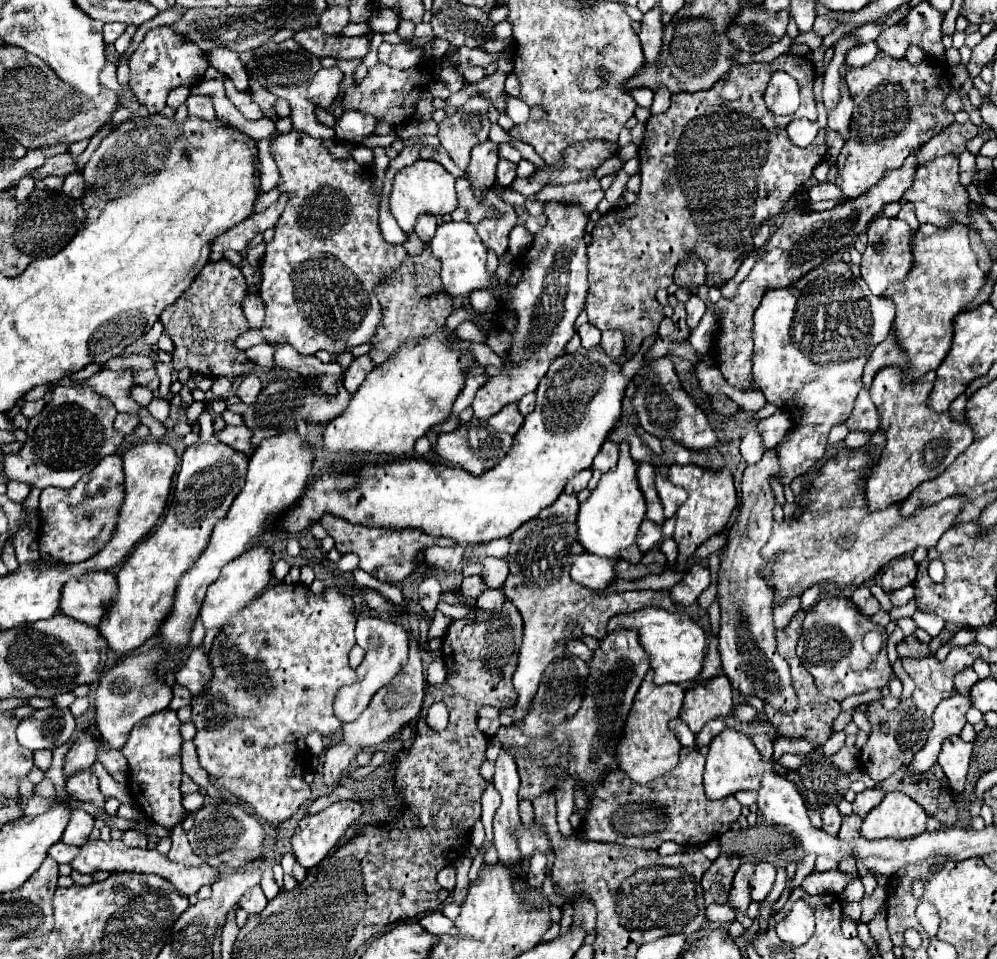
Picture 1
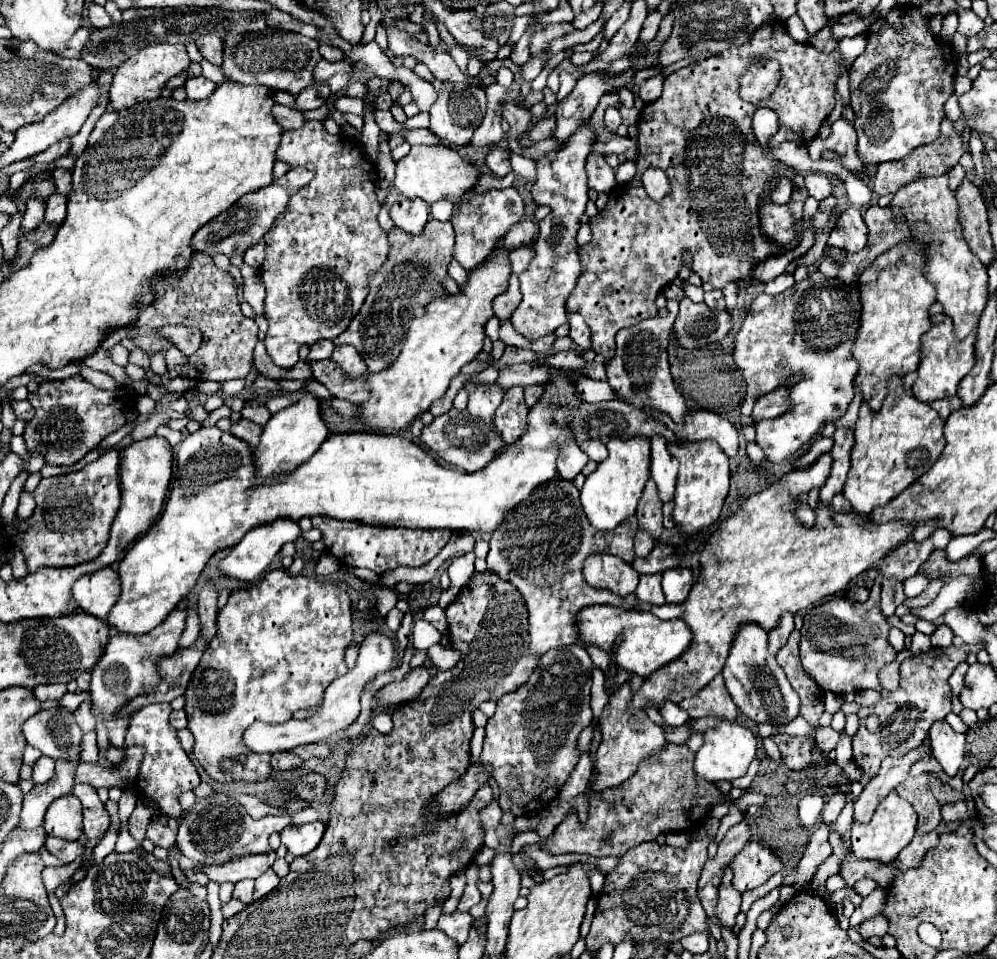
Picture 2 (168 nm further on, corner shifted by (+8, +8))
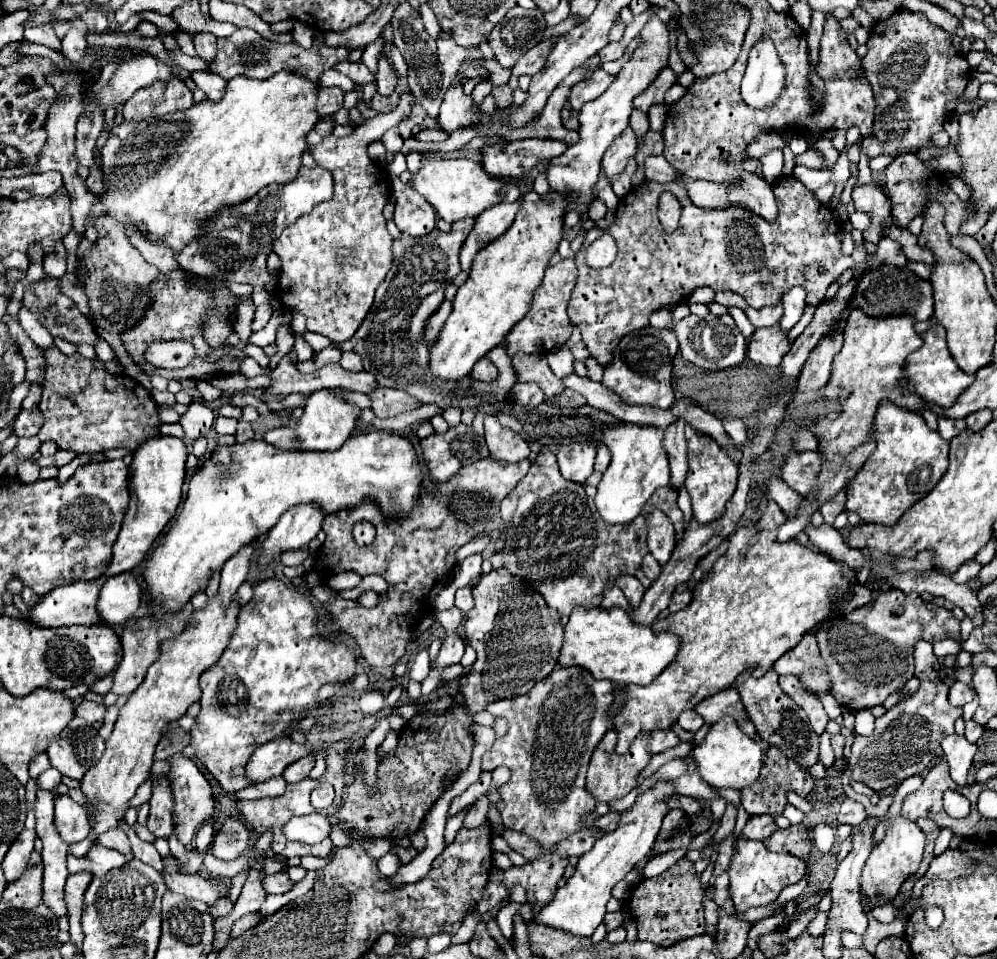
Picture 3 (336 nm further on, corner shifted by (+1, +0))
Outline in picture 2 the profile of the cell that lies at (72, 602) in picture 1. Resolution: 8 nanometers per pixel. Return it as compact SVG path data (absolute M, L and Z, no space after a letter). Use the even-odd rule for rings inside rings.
M111 567L83 575L73 583L73 589L71 589L71 595L77 607L99 619L105 619L105 615L117 601L119 593L121 593L119 575Z

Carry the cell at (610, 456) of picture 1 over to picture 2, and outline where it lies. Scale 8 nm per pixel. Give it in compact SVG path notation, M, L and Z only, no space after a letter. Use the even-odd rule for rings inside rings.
M589 439L589 441L583 441L583 443L579 443L579 447L581 447L581 451L585 451L587 453L587 457L589 459L593 459L593 461L603 461L605 457L607 457L607 447L601 443L601 441L595 441L595 439Z

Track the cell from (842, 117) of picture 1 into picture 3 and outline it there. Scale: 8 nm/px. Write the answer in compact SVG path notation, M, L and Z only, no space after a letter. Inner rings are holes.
M868 183L862 187L854 187L852 191L856 211L862 211L870 217L870 225L864 231L864 241L878 245L884 235L884 229L890 227L890 201L876 185Z

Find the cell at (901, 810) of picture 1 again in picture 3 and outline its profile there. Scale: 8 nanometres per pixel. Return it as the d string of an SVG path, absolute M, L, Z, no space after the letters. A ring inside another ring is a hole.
M913 775L904 780L897 789L893 797L893 803L888 809L888 817L892 819L892 827L886 831L886 839L872 849L868 861L866 861L864 869L862 869L860 893L868 897L868 909L870 911L874 907L880 907L880 905L886 905L886 903L894 901L894 897L898 895L902 883L918 871L920 861L922 861L922 851L924 851L924 845L926 845L926 835L920 831L920 827L916 823L904 819L900 815L900 811L908 792L916 791L922 782L923 779L919 775Z

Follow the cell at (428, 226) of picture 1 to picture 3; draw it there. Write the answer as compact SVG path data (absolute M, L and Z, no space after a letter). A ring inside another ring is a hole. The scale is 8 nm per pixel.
M392 177L390 183L392 193L396 197L396 211L394 211L396 227L410 237L430 233L436 227L436 213L432 205L424 197L420 197L420 193L416 193L412 187L402 183L398 177Z

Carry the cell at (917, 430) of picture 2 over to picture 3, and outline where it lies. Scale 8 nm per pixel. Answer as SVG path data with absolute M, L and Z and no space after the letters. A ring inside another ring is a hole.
M884 401L872 423L876 451L846 485L846 509L860 515L864 523L896 525L916 501L926 497L948 469L948 441L930 431L922 415Z

